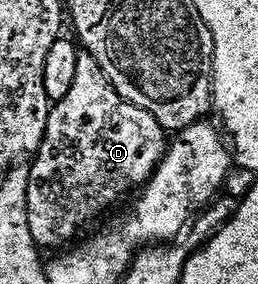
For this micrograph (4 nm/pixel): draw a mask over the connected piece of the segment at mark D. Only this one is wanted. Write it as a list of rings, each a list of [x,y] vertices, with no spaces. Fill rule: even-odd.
[[[78,52],[75,80],[63,99],[50,104],[41,146],[31,157],[27,183],[31,239],[38,247],[76,242],[100,213],[123,200],[133,188],[144,186],[166,148],[167,133],[158,121],[124,101],[96,59]]]

